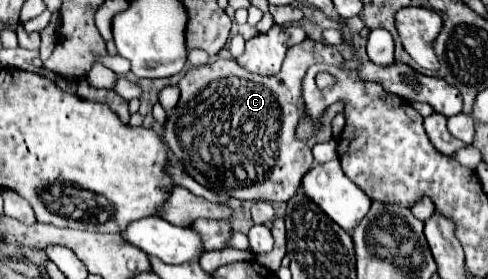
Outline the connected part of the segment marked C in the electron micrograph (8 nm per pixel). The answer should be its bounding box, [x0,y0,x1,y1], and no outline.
[162,38,344,202]

